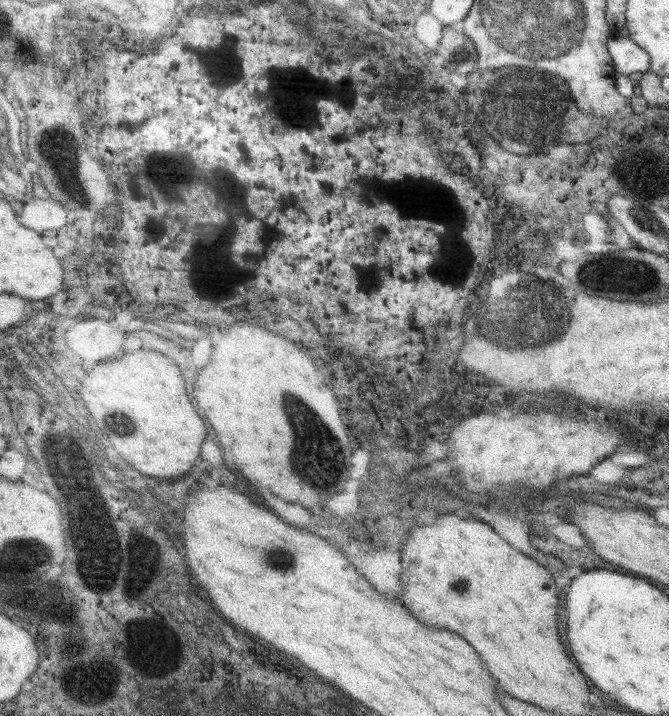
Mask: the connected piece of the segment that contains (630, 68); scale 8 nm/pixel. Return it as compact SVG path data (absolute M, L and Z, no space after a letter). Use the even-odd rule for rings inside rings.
M611 36L606 40L606 49L616 73L628 76L649 68L649 55L627 36Z

